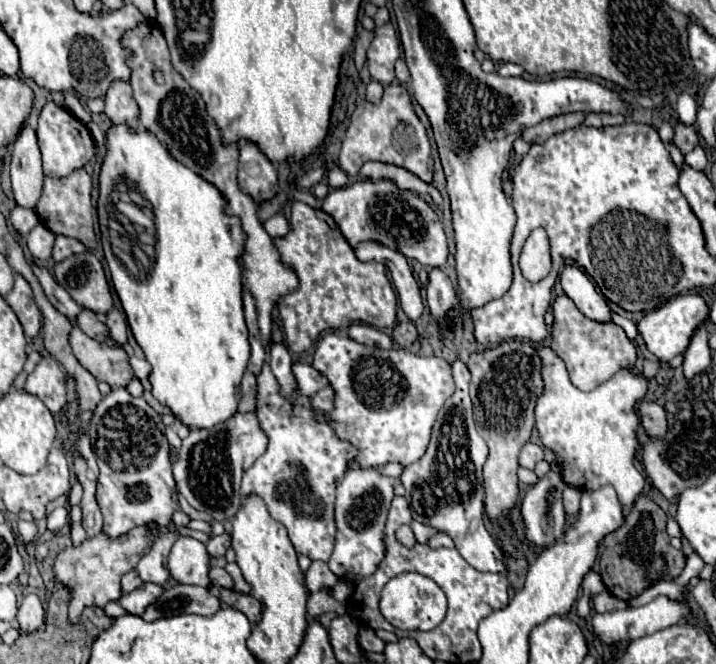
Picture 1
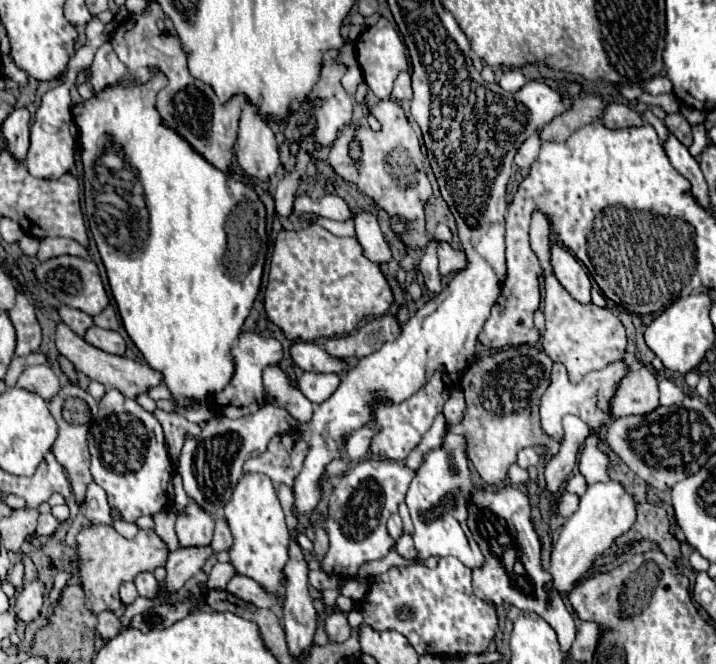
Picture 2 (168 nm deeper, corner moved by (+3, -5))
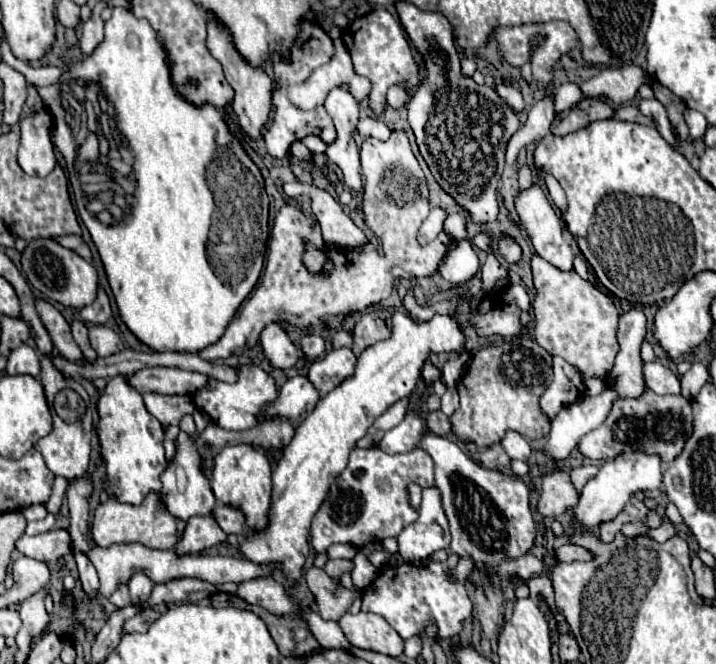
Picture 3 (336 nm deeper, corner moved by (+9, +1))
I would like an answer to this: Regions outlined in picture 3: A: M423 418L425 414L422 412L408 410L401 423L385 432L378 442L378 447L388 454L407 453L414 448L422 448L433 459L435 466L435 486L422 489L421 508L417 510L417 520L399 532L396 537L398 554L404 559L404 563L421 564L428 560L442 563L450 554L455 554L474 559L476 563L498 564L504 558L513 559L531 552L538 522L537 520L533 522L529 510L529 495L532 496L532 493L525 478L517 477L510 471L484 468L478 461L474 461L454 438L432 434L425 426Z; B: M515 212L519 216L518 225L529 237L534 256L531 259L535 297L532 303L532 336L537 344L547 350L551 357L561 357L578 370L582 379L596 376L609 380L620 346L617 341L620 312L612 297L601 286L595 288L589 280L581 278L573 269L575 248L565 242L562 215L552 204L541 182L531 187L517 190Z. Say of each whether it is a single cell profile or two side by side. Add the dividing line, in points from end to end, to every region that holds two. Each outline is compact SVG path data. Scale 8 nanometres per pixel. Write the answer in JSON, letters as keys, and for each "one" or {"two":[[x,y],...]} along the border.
{"A":{"two":[[433,487],[440,495],[441,508],[447,520],[449,543],[434,551],[429,559]]},"B":{"two":[[534,254],[537,253],[560,269],[572,269]]}}

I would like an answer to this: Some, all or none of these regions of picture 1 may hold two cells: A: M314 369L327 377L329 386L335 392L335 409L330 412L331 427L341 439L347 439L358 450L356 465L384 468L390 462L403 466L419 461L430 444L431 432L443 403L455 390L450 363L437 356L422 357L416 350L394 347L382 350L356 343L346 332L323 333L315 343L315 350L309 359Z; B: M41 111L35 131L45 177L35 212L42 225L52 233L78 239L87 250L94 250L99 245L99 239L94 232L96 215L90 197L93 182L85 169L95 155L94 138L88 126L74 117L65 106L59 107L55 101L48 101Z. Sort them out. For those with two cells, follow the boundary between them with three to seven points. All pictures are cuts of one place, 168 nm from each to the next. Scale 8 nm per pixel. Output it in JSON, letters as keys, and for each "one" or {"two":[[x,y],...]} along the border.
{"A":"one","B":{"two":[[84,168],[75,169],[65,176],[45,176]]}}

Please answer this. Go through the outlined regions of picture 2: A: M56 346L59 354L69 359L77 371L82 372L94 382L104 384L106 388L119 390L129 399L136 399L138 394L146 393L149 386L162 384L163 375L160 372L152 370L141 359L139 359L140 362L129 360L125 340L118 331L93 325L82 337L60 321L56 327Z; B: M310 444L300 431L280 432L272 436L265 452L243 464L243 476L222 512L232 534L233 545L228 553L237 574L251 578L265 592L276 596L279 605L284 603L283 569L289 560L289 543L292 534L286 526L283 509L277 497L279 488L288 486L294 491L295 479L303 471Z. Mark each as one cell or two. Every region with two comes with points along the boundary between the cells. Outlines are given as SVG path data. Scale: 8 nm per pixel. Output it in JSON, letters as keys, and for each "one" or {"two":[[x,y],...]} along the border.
{"A":{"two":[[84,337],[87,342],[108,353],[126,355]]},"B":{"two":[[244,473],[263,473],[270,479],[277,492]]}}

